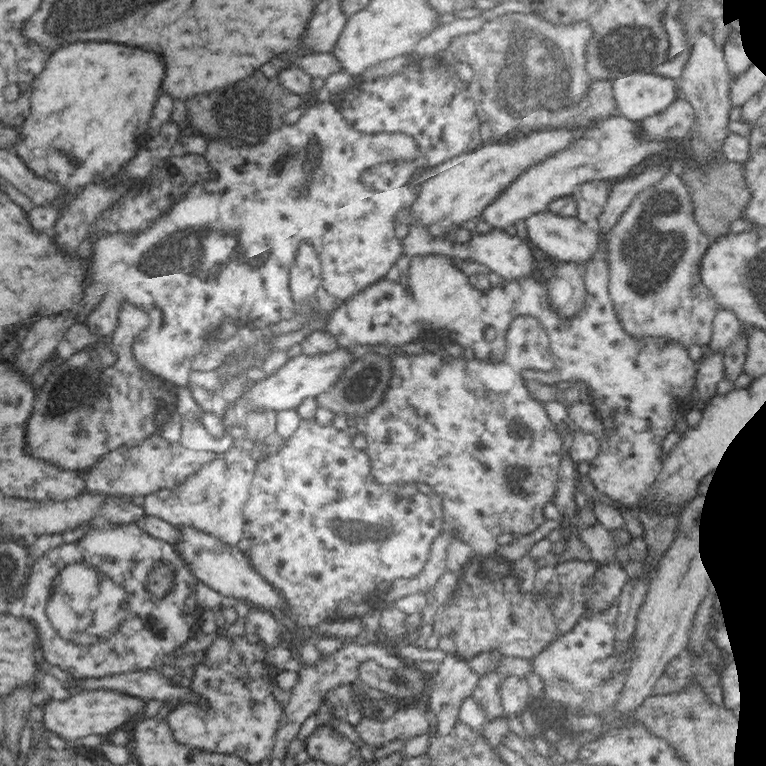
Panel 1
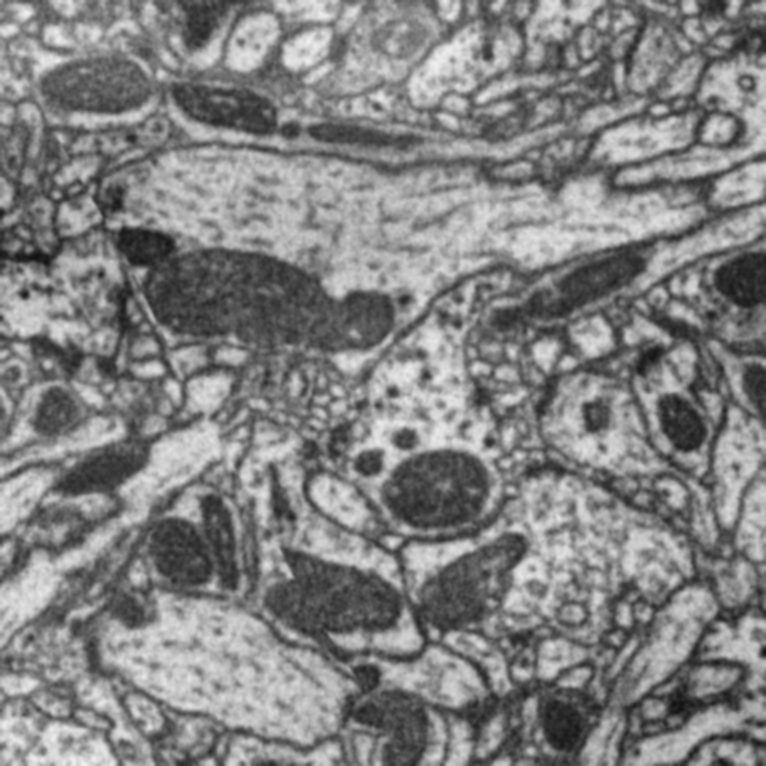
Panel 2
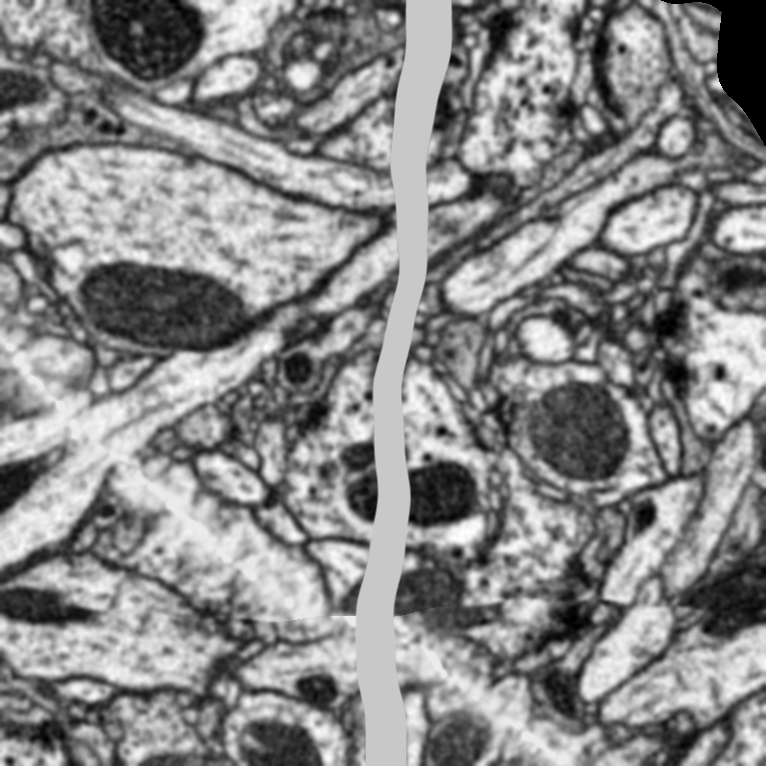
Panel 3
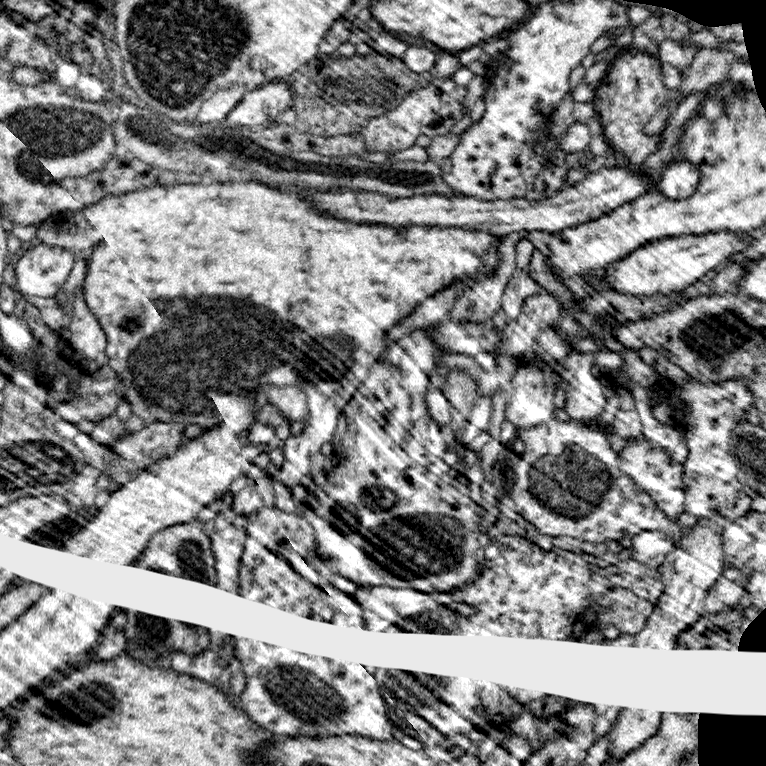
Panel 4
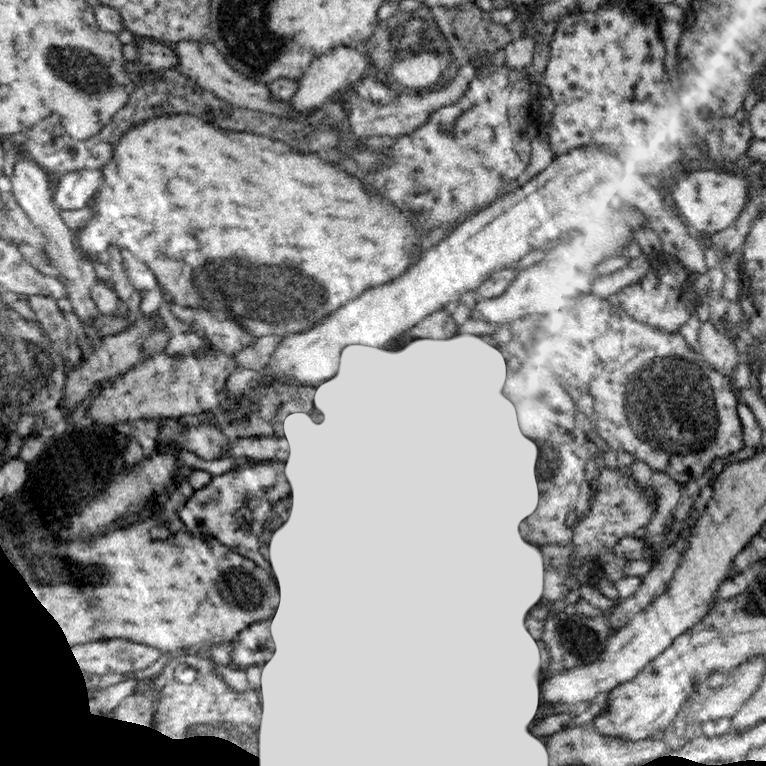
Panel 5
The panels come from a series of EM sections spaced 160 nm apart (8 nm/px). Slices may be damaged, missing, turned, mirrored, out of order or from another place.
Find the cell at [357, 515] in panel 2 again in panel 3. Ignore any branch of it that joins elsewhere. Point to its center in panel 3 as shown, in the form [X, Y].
[222, 473]

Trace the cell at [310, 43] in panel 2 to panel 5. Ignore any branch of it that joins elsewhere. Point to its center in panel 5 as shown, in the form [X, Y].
[337, 69]

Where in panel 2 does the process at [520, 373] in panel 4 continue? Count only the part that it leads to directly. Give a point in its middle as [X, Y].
[544, 353]

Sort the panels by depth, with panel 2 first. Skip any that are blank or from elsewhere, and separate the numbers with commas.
2, 4, 3, 5, 1

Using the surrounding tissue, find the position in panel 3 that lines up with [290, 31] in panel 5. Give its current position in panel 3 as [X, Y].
[167, 44]

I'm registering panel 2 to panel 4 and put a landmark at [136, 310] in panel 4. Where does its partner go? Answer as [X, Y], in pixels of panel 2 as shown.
[132, 234]

